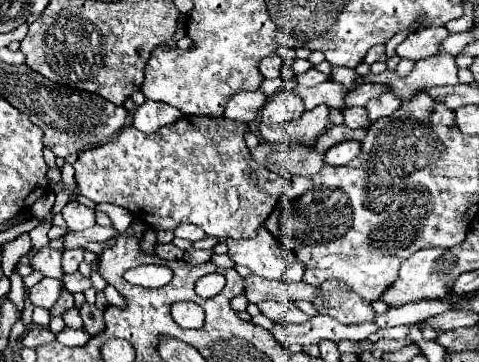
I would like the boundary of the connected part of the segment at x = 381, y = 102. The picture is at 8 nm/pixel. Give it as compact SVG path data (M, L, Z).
M389 89L387 93L381 93L381 95L375 97L373 101L369 101L369 105L367 105L369 119L375 121L375 119L381 119L381 117L387 117L387 115L391 115L399 105L401 105L401 97L399 97L393 89Z

